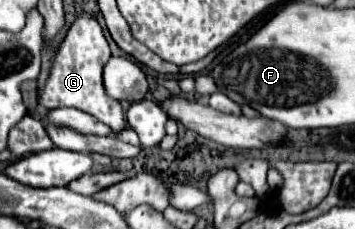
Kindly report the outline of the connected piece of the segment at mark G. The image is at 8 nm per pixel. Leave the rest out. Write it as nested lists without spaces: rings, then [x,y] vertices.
[[[79,16],[67,30],[57,54],[53,56],[49,78],[43,86],[43,90],[39,92],[39,106],[47,108],[47,110],[61,108],[61,106],[77,108],[81,112],[95,116],[103,124],[107,124],[111,128],[113,136],[117,136],[121,130],[125,130],[127,120],[125,120],[125,112],[123,112],[121,104],[117,100],[111,100],[103,92],[101,72],[109,58],[111,58],[111,50],[109,50],[109,44],[103,36],[99,22],[93,16]]]

